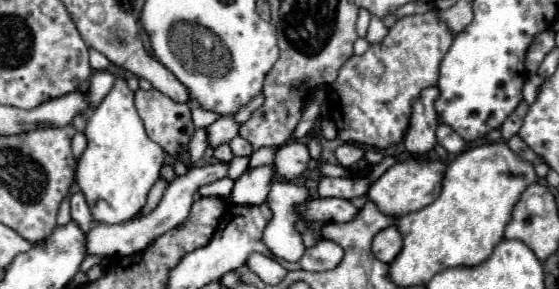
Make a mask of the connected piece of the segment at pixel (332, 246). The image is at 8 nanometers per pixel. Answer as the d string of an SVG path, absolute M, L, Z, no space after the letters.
M320 240L314 248L306 250L298 262L286 262L280 258L286 270L310 270L310 272L324 272L338 266L344 258L342 246L332 240Z

